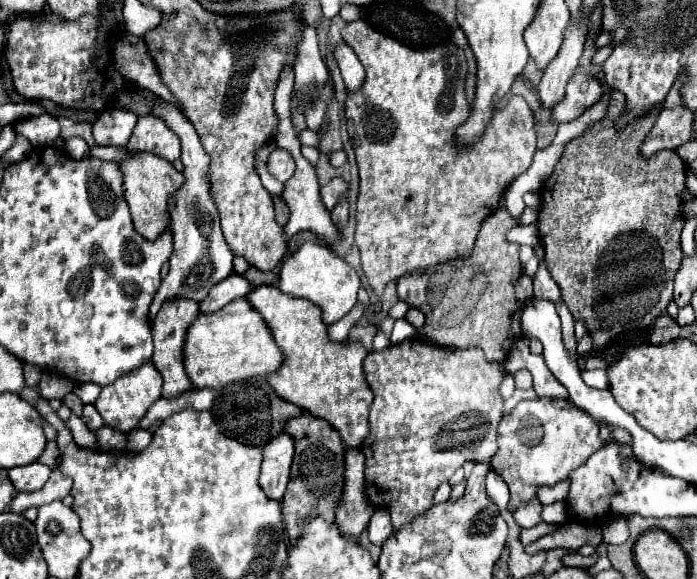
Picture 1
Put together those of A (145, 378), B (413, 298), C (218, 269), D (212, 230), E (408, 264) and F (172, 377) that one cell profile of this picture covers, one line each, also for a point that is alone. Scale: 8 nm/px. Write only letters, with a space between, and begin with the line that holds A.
A
B
C D
E
F

